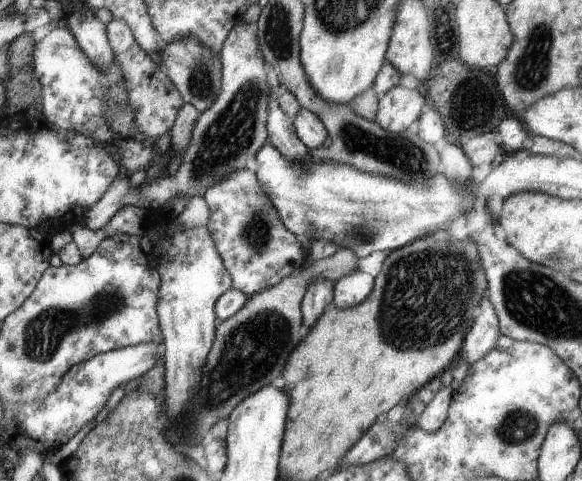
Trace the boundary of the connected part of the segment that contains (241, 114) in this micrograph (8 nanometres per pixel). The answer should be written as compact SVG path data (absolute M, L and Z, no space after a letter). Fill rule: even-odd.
M241 21L233 27L232 33L226 38L222 49L220 50L221 61L221 88L218 97L213 105L200 114L193 127L192 139L190 145L182 151L182 160L178 171L174 176L159 177L143 183L136 187L132 187L128 174L118 174L114 183L110 185L106 194L102 199L98 200L96 205L90 206L90 209L84 215L84 227L91 230L100 230L108 225L113 215L120 208L126 206L134 206L138 210L144 212L154 212L164 205L166 201L170 201L178 195L186 195L188 199L194 196L203 196L205 191L213 186L214 182L220 182L222 178L229 177L230 174L236 173L238 170L246 169L246 162L254 159L258 150L264 146L264 141L268 134L268 99L273 86L273 76L269 65L265 63L265 58L260 53L260 42L257 36L248 31L248 24Z

